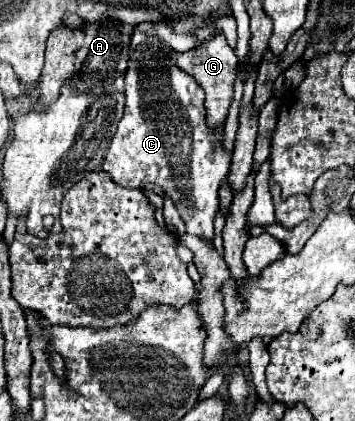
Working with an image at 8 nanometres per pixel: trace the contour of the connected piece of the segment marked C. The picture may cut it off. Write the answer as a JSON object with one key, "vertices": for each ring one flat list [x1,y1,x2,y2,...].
{"vertices":[[157,36,147,38,147,48,133,50,129,56,129,68,125,72,125,114,111,140,109,152,103,160,103,170,121,186,139,188,141,184,157,184,173,200,179,216,187,226,187,234,205,242,213,242,213,220,219,210,217,190,229,172,231,154,223,150,223,134,213,134,205,126,205,94,193,82,193,76,185,74,169,62,169,54,159,50]]}

